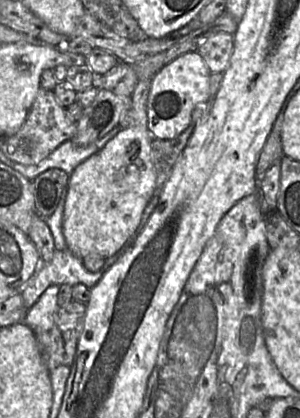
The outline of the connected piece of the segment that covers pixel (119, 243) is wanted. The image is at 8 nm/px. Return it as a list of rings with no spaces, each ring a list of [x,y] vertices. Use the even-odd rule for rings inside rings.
[[[139,80],[131,95],[134,125],[122,129],[69,175],[62,232],[67,249],[81,259],[90,254],[108,258],[124,249],[138,233],[143,211],[156,194],[152,136],[147,117],[151,80]]]

